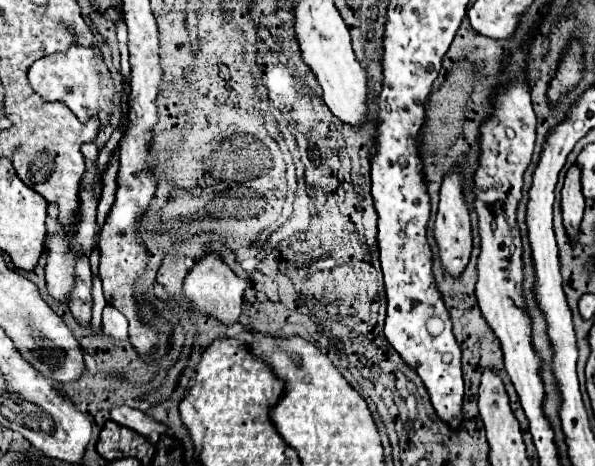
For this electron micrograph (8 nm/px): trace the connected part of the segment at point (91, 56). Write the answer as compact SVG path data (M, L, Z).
M69 46L67 52L57 52L57 54L49 54L41 60L37 60L31 68L29 68L29 84L33 86L35 92L39 92L39 96L43 96L43 100L47 102L63 102L67 104L81 122L85 122L89 116L93 114L101 114L101 126L103 126L103 118L107 120L113 112L113 82L109 76L107 66L103 64L101 52L97 48L81 48L81 46Z

